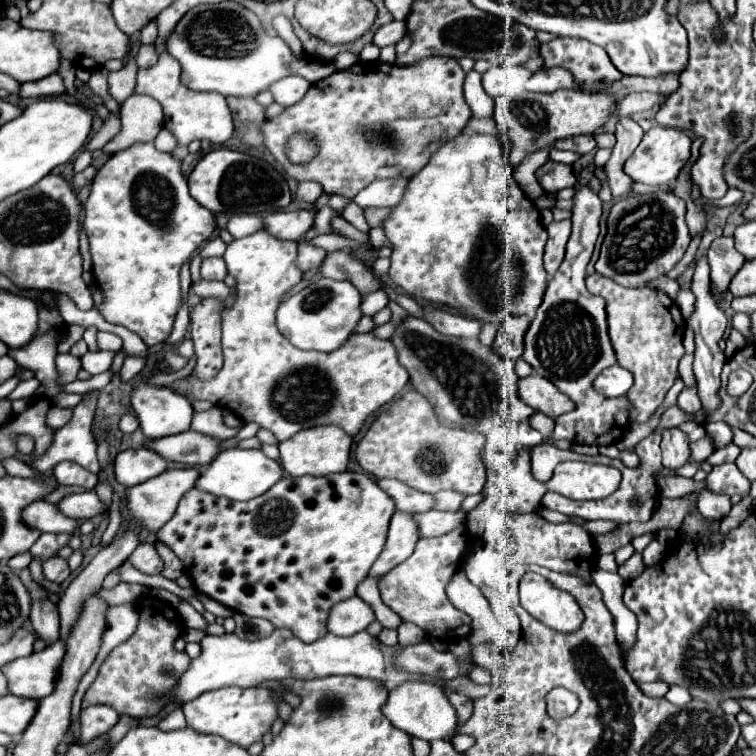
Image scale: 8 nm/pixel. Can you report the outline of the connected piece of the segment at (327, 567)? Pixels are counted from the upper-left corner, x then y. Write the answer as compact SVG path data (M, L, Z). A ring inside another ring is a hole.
M340 472L340 474L332 474L332 476L300 476L300 478L282 478L278 484L274 484L264 496L248 500L248 502L234 502L222 496L212 496L204 490L190 490L182 496L176 514L158 530L158 542L166 544L168 548L172 548L172 552L182 560L184 564L184 572L192 576L196 588L210 596L210 598L220 598L220 604L242 612L246 616L258 616L258 618L266 618L270 620L276 628L286 628L290 630L294 636L298 636L304 642L314 642L322 636L328 634L326 630L326 618L330 608L336 602L348 600L356 594L356 586L366 578L368 570L372 568L372 564L376 562L376 558L380 556L384 544L386 544L386 532L388 532L388 524L392 514L396 512L392 498L368 476L368 474L360 474L360 472Z

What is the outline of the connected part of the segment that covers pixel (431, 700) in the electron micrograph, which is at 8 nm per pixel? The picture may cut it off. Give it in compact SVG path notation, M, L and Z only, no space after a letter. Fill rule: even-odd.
M408 680L408 684L400 684L400 688L394 688L382 712L396 728L428 742L442 740L456 730L456 710L448 702L442 688L436 688L436 684L424 684L420 680Z

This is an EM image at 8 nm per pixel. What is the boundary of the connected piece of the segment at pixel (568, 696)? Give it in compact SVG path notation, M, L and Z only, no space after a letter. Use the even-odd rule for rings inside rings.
M554 688L548 694L548 716L554 720L562 720L568 718L576 712L580 700L574 692L566 690L566 688Z

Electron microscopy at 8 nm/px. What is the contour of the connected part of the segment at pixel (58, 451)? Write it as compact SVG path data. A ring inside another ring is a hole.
M90 392L88 398L84 398L84 400L74 408L70 422L68 422L64 428L58 428L58 430L54 432L54 440L52 440L48 452L44 452L42 456L32 458L32 460L28 462L32 468L36 468L36 472L40 472L40 474L50 474L52 468L54 468L58 462L62 462L62 460L72 460L72 462L84 466L86 470L98 474L100 464L98 464L98 458L96 458L96 440L94 440L94 436L92 436L92 432L90 432L92 418L94 418L94 408L96 408L96 400L98 400L98 392Z

